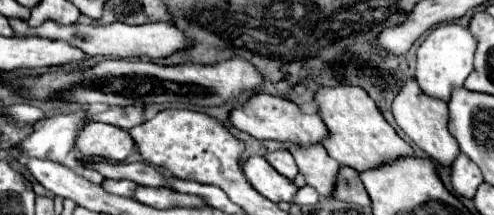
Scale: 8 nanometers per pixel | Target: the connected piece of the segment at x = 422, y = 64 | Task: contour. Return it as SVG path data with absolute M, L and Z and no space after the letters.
M438 24L416 52L418 54L416 82L420 90L430 98L448 102L452 96L452 90L462 88L464 80L472 72L474 50L476 50L476 40L472 40L472 34L468 32L468 28L460 24Z

